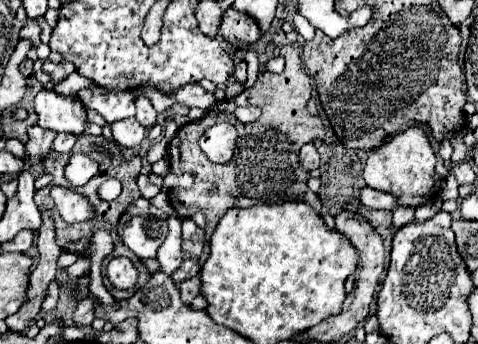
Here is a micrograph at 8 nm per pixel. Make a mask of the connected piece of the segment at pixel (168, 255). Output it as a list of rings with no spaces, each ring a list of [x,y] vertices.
[[[169,214],[167,224],[169,224],[169,234],[157,252],[157,262],[163,272],[173,274],[179,268],[181,256],[183,256],[183,252],[181,252],[181,218],[177,214]]]

